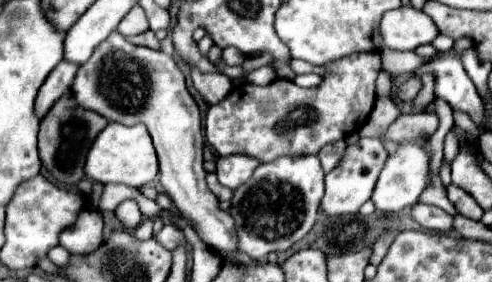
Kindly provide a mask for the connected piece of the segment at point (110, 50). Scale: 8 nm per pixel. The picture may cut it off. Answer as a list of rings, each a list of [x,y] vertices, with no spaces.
[[[112,32],[108,40],[96,46],[92,58],[78,70],[72,84],[72,96],[80,108],[92,110],[108,122],[120,122],[126,126],[144,124],[158,154],[160,182],[178,212],[194,222],[198,236],[210,248],[236,250],[232,216],[218,208],[218,200],[212,196],[204,180],[206,170],[202,168],[204,136],[200,110],[172,56],[162,50],[134,46],[118,32]]]

